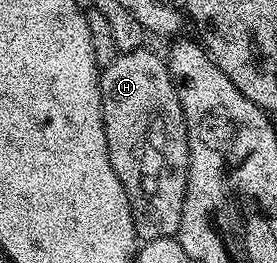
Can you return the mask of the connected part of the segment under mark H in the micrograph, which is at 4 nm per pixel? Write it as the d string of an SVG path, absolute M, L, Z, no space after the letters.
M143 46L134 51L114 54L114 59L106 67L104 64L100 72L101 116L107 137L107 153L111 169L115 169L123 185L123 193L127 193L131 217L135 221L135 233L141 241L172 239L176 236L189 172L189 138L183 117L183 105L179 105L179 95L175 93L168 62L149 50L148 46Z

